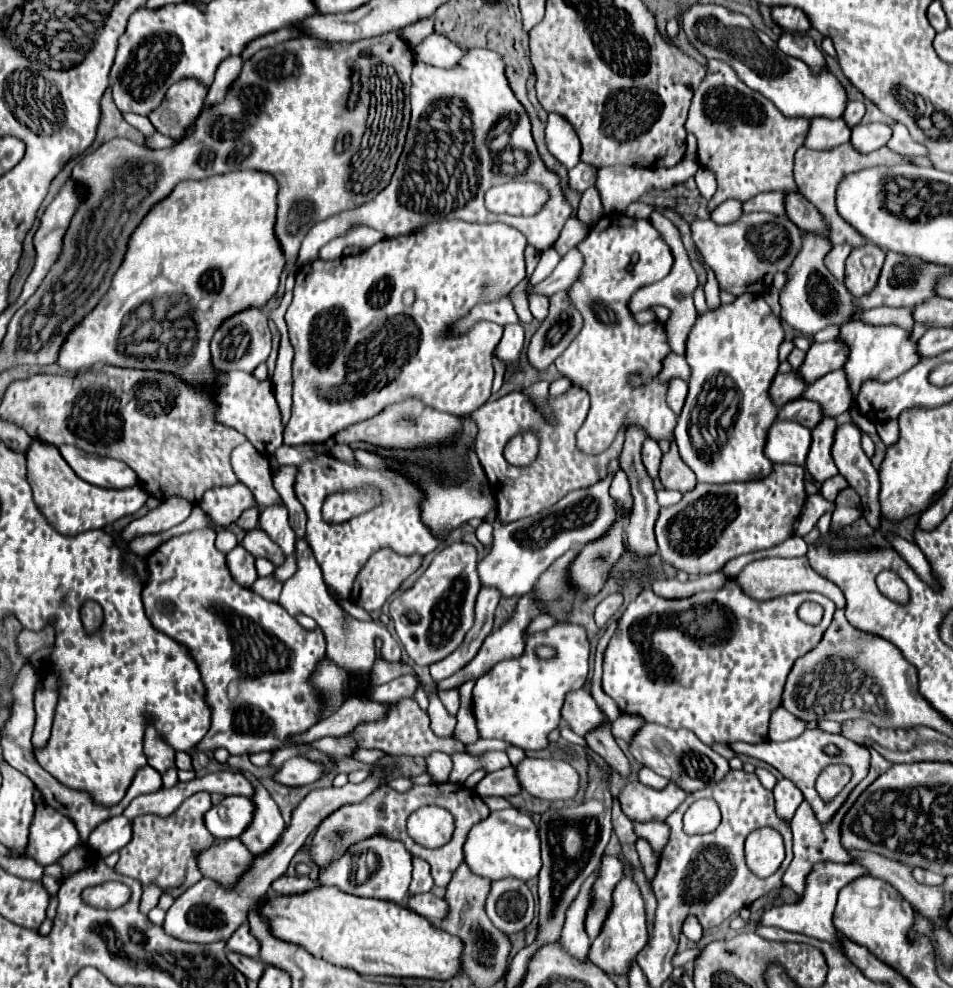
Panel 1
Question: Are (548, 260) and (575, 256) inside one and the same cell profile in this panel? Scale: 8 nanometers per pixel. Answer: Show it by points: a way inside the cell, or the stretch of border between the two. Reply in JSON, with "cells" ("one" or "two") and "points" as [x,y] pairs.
{"cells":"two","points":[[534,288],[552,274],[554,268],[560,263],[561,258]]}

